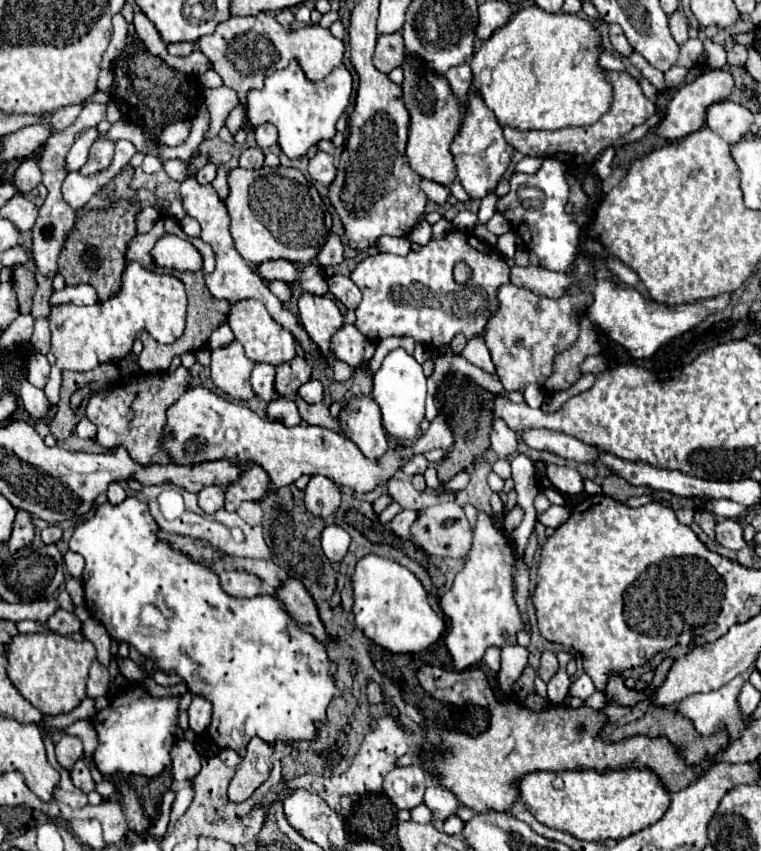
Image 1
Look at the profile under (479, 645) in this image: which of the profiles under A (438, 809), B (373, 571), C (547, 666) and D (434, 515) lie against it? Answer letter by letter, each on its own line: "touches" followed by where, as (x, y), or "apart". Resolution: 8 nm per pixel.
A: apart
B: touches (446, 623)
C: apart
D: touches (471, 544)

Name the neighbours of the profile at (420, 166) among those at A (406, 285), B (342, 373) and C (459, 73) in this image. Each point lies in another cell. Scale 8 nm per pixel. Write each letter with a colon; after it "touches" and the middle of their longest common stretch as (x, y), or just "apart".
A: apart
B: apart
C: touches (453, 95)

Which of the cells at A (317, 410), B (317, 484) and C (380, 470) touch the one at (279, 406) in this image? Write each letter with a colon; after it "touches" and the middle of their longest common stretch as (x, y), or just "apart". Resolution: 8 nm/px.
A: touches (297, 409)
B: apart
C: touches (283, 423)

